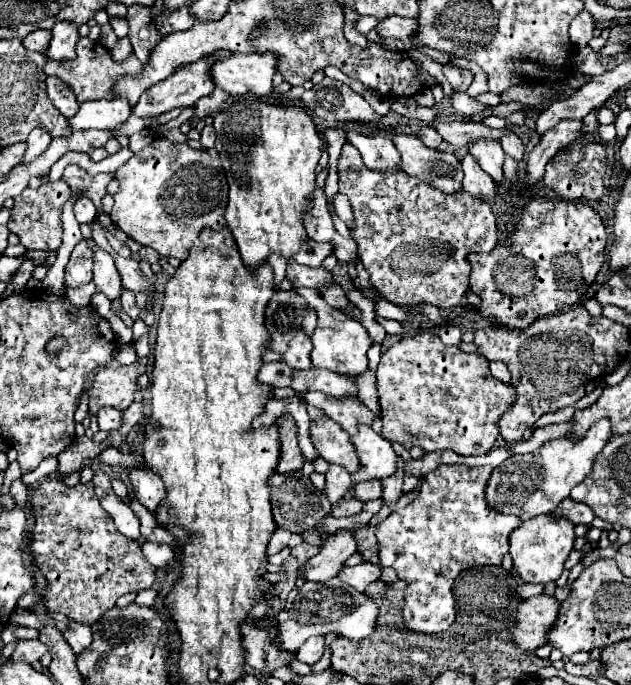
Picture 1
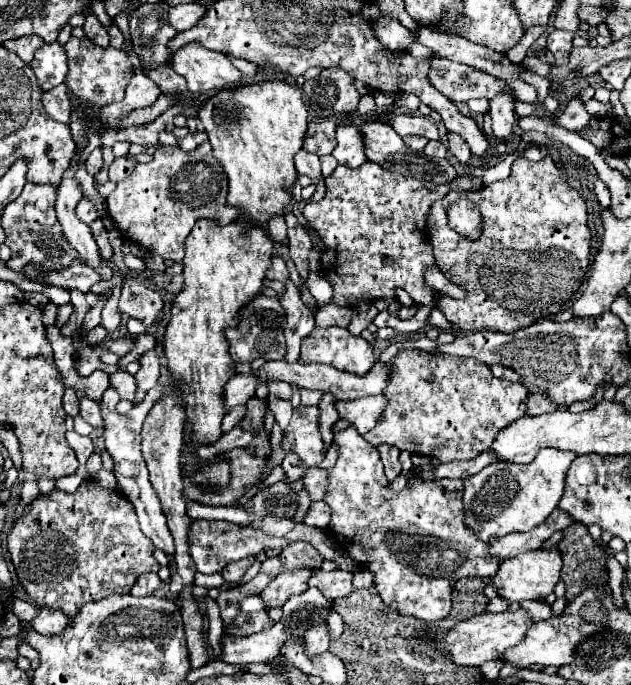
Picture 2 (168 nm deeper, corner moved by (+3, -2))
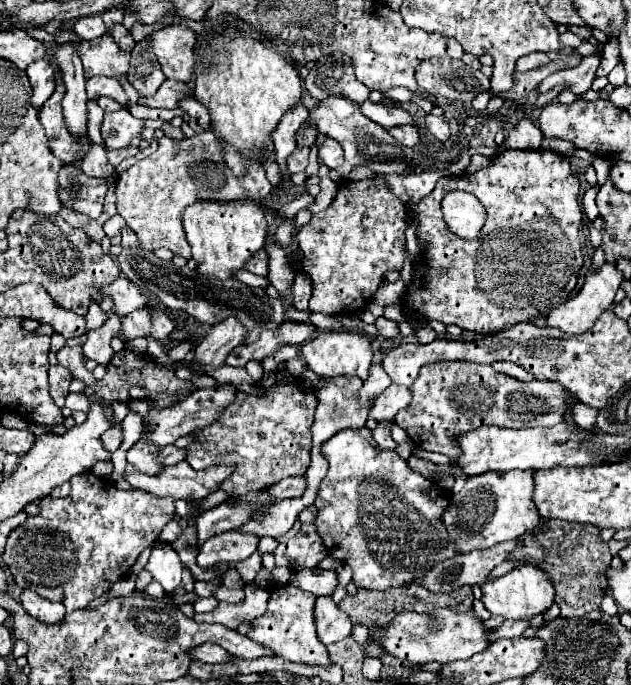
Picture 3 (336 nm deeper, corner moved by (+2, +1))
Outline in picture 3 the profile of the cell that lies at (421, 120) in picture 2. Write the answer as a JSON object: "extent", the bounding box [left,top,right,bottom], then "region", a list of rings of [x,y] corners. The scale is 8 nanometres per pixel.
{"extent":[359,100,413,130],"region":[[[365,100],[359,108],[361,108],[361,112],[363,112],[369,120],[377,122],[377,124],[383,126],[385,130],[389,130],[389,128],[393,128],[393,126],[401,126],[401,124],[413,124],[413,118],[411,118],[405,110],[401,110],[401,108],[397,108],[397,106],[387,106],[387,104],[383,104],[383,102],[375,104],[375,102],[371,102],[371,100]]]}

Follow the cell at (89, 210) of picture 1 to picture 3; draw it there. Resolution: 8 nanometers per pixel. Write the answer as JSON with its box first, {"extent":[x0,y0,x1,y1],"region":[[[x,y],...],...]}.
{"extent":[59,166,107,218],"region":[[[61,166],[59,178],[63,178],[59,188],[61,206],[73,208],[75,212],[81,212],[89,218],[101,216],[105,192],[107,192],[107,180],[89,178],[87,174],[83,174],[73,166]]]}

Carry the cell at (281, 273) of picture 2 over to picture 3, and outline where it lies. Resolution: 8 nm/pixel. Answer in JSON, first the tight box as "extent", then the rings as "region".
{"extent":[245,250,267,276],"region":[[[259,250],[257,254],[253,254],[253,258],[249,258],[249,262],[245,262],[245,270],[257,274],[257,276],[267,276],[267,252]]]}

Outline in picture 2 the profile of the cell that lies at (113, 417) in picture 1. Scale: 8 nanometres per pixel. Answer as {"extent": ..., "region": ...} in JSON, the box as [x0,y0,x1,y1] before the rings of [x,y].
{"extent":[80,399,104,431],"region":[[[82,399],[80,401],[80,417],[84,419],[84,421],[88,421],[94,429],[100,429],[100,431],[104,431],[104,417],[102,417],[102,413],[100,413],[100,405],[98,405],[98,401],[92,401],[92,399]]]}

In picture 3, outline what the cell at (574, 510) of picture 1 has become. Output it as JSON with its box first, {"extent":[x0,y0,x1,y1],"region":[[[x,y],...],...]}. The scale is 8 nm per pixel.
{"extent":[415,540,517,594],"region":[[[515,540],[501,542],[489,550],[473,550],[469,554],[457,554],[455,558],[443,560],[435,564],[431,570],[425,572],[425,578],[421,582],[415,582],[415,586],[423,586],[425,590],[437,594],[449,594],[465,584],[483,584],[491,570],[505,562],[509,552],[513,552],[517,546]]]}

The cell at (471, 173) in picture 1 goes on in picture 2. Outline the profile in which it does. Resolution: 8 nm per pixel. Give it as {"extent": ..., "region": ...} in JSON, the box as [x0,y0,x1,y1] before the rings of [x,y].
{"extent":[448,133,472,165],"region":[[[448,133],[448,151],[450,151],[462,165],[468,165],[470,159],[472,159],[472,153],[470,153],[468,145],[464,145],[462,137],[458,137],[456,133]]]}

